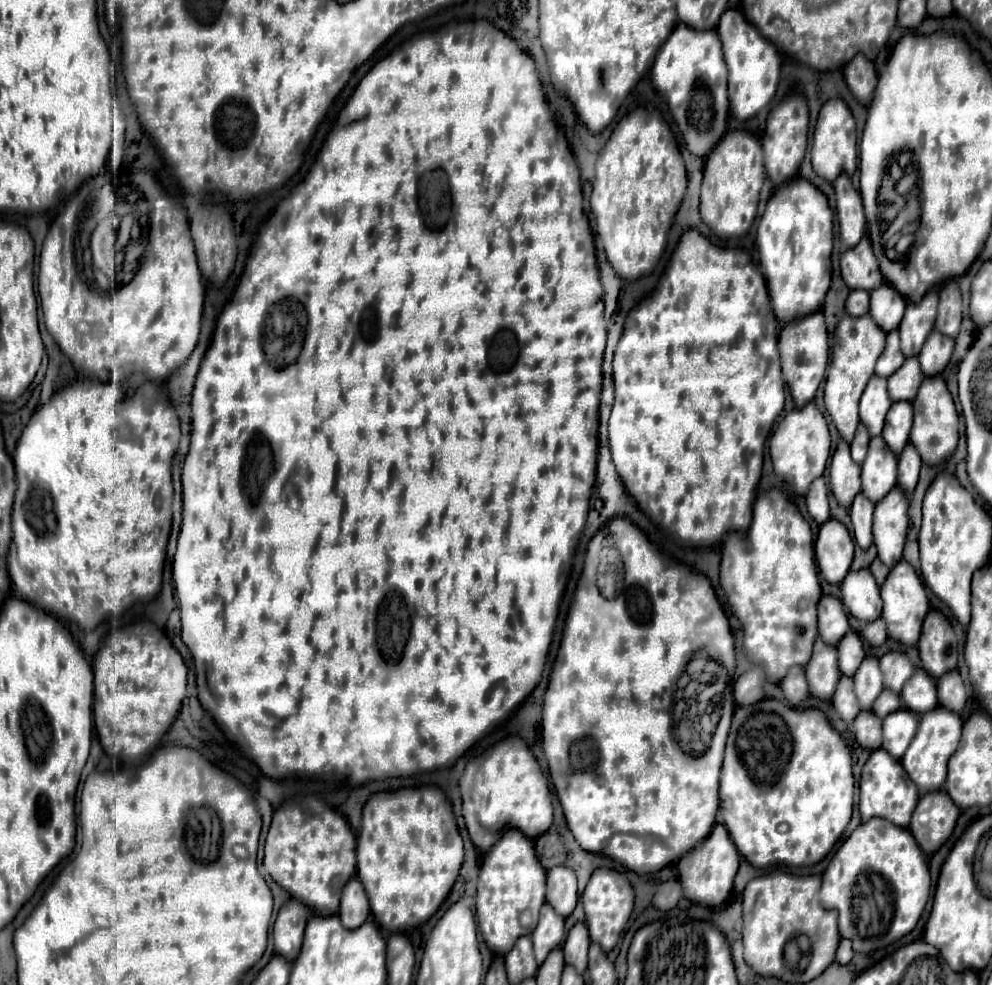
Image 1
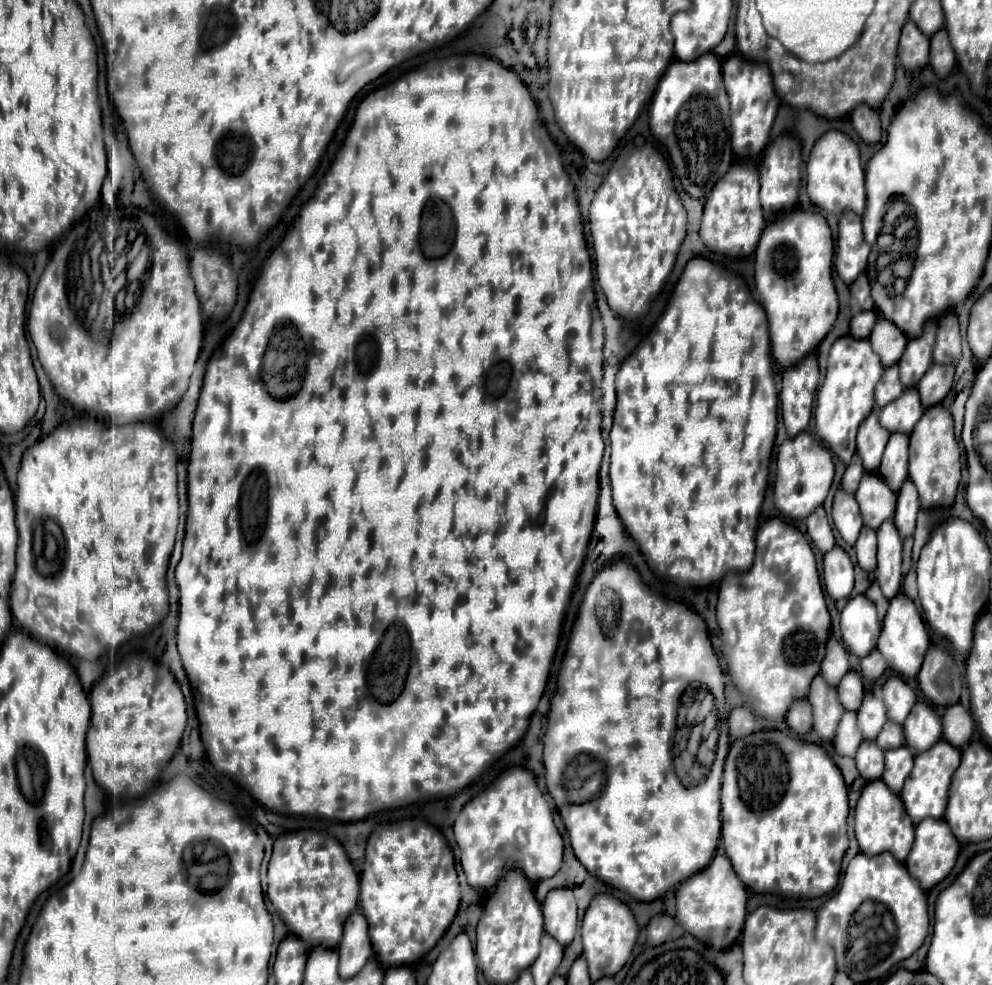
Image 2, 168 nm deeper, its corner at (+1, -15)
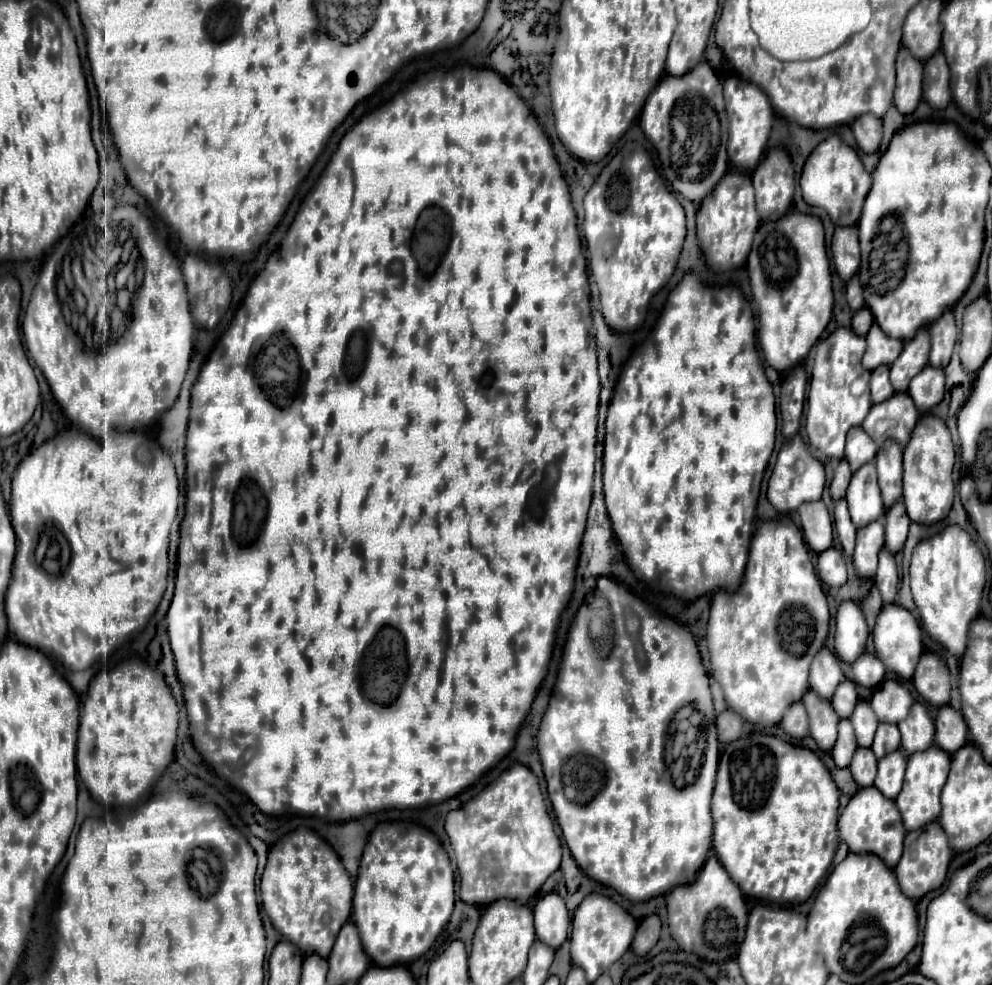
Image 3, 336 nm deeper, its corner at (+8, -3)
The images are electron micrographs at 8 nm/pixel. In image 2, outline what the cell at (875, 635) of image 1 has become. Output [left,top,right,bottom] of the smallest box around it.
[860,650,886,682]

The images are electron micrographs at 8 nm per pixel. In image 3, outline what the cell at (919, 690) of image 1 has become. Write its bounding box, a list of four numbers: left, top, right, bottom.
[897,702,935,756]

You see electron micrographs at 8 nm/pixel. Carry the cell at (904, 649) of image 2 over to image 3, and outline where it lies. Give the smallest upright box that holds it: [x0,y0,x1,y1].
[873,604,923,680]

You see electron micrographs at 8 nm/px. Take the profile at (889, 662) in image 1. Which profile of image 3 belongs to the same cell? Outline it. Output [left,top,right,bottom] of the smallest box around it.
[871,680,913,724]

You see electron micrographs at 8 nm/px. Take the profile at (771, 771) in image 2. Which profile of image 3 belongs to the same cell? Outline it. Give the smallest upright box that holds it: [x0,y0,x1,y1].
[713,732,839,902]

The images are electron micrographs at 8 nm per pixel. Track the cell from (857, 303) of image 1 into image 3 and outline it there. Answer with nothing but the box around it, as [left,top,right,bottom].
[851,306,873,336]

